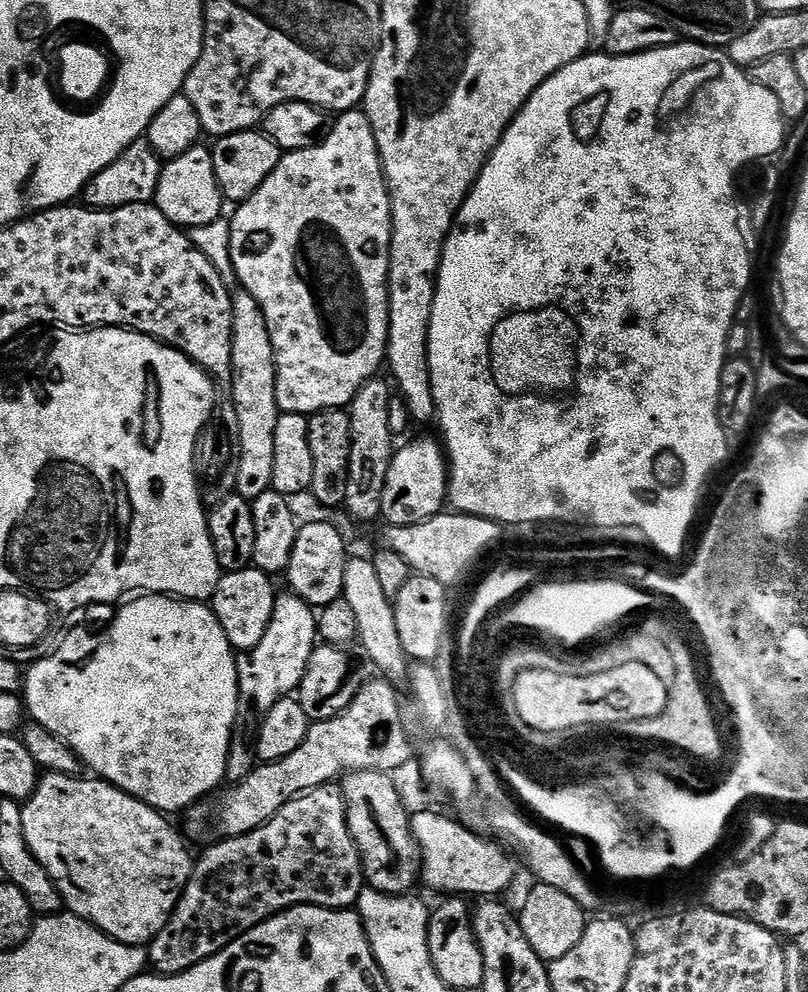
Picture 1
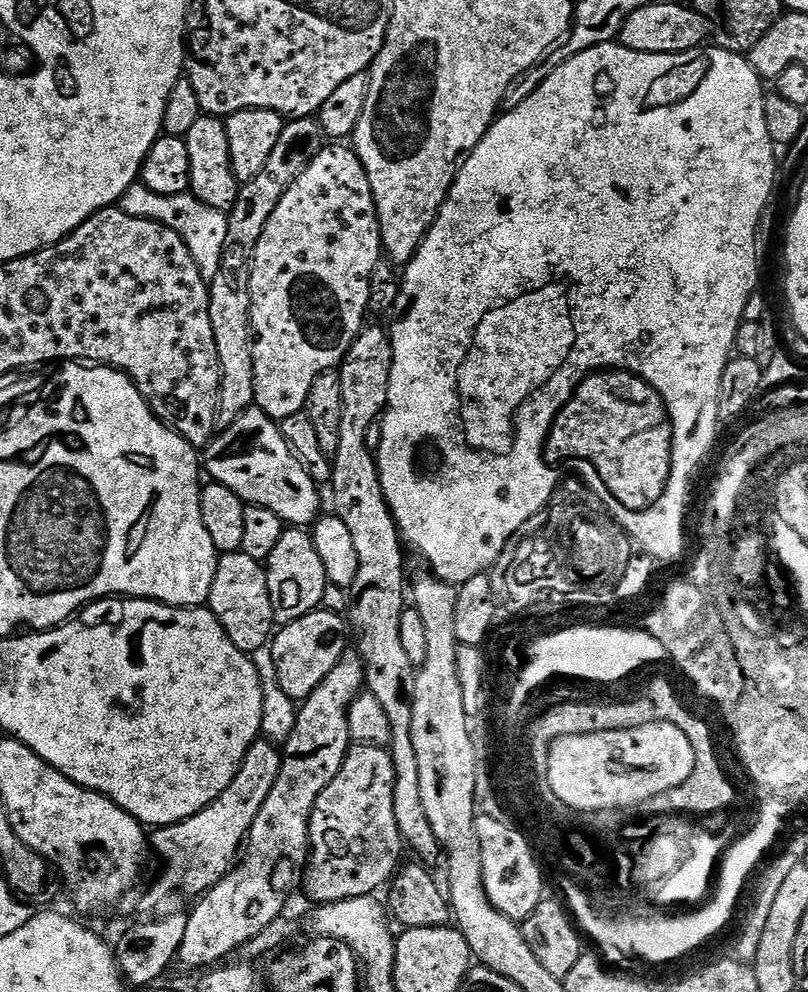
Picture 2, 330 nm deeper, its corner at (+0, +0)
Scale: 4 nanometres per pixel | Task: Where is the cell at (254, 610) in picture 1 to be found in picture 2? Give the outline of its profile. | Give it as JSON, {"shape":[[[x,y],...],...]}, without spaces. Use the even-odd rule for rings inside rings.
{"shape":[[[225,552],[217,559],[214,570],[214,586],[210,586],[210,598],[206,607],[218,618],[222,630],[238,646],[249,654],[265,647],[274,635],[274,610],[270,606],[268,569],[263,563],[245,552]]]}

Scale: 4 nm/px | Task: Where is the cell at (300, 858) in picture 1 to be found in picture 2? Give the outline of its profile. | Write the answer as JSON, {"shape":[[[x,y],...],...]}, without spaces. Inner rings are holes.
{"shape":[[[353,743],[342,770],[314,802],[308,823],[308,867],[302,877],[302,892],[304,888],[316,906],[379,893],[379,888],[383,889],[401,867],[400,848],[398,822],[394,822],[391,751],[378,744]]]}

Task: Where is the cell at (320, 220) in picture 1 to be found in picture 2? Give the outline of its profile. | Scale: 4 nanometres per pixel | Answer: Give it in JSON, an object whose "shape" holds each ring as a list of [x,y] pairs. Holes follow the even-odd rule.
{"shape":[[[332,142],[323,148],[294,178],[294,182],[282,194],[278,206],[274,206],[274,214],[266,222],[262,230],[262,238],[258,238],[256,252],[250,261],[250,271],[248,273],[248,285],[250,286],[250,318],[252,319],[252,357],[254,358],[254,394],[256,395],[254,404],[259,411],[274,421],[282,421],[290,418],[290,414],[303,412],[304,403],[308,397],[310,386],[314,378],[323,372],[331,372],[339,369],[344,362],[344,355],[350,350],[350,346],[356,340],[361,328],[365,327],[364,316],[369,315],[368,303],[370,302],[370,274],[374,271],[374,266],[382,260],[382,245],[380,243],[380,223],[376,213],[376,203],[374,194],[370,190],[370,178],[366,178],[366,170],[358,158],[355,147],[344,142]]]}

